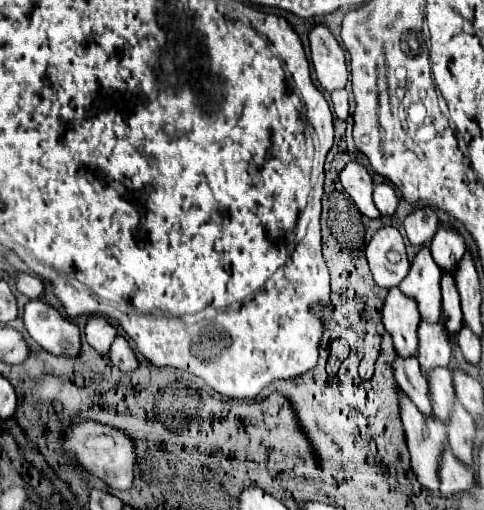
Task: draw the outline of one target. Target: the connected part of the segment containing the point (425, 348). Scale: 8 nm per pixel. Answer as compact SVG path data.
M420 321L418 325L418 361L424 369L424 375L432 371L432 367L448 367L450 363L450 341L446 337L446 329L442 323Z

